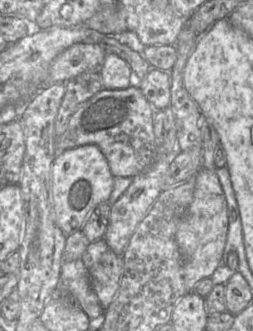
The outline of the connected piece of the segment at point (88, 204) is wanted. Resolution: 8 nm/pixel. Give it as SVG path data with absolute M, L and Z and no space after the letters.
M95 144L59 151L51 166L51 178L54 221L65 235L80 230L89 212L108 201L115 179L106 157Z

